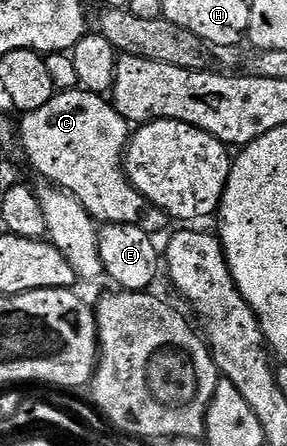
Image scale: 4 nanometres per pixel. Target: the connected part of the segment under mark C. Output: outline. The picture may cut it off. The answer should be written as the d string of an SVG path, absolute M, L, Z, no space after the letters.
M82 88L56 93L45 108L28 110L22 115L23 123L17 126L17 138L23 142L23 154L27 162L40 174L40 179L66 190L83 205L92 219L99 224L125 224L136 226L152 236L169 225L165 211L137 192L125 169L125 147L129 141L129 123L117 113L114 105L102 94L92 94Z

